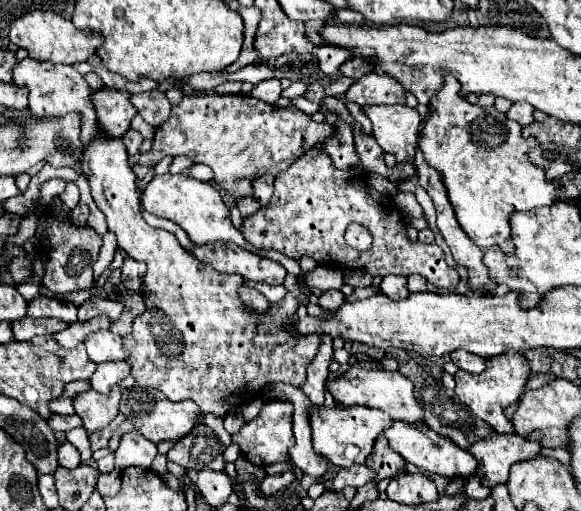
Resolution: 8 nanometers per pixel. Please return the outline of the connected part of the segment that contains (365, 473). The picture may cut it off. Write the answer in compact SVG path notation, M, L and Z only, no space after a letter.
M352 465L348 469L338 469L336 477L334 477L334 491L342 491L342 487L350 485L350 487L362 487L366 485L370 479L374 479L374 471L368 469L366 465Z

